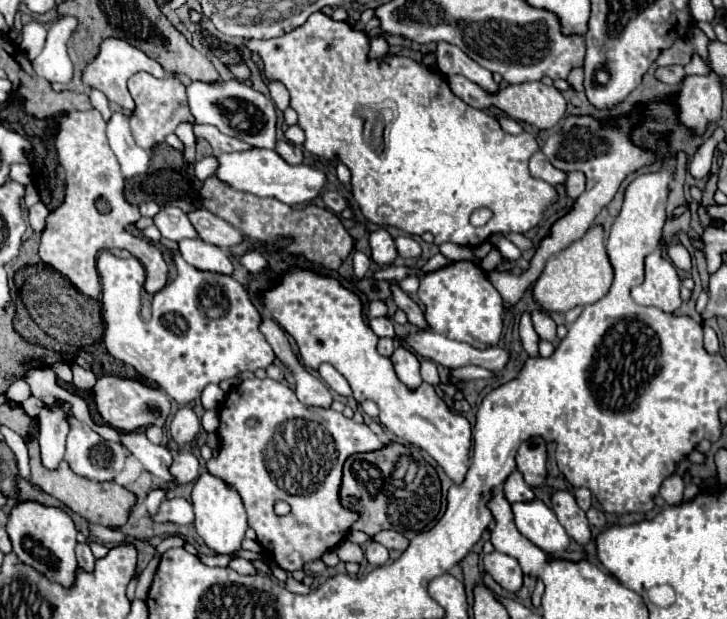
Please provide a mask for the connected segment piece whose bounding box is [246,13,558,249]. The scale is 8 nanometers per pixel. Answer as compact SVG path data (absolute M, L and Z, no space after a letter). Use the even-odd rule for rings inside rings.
M314 13L310 15L310 19L304 23L304 27L300 29L294 29L278 39L270 39L270 41L256 41L256 39L250 39L246 41L246 47L252 51L252 53L258 53L264 61L264 73L268 79L278 79L282 81L288 91L290 91L290 107L298 113L298 125L304 129L306 133L306 141L304 141L304 149L318 155L318 157L326 157L326 159L340 159L352 173L352 195L354 199L358 201L360 209L362 209L362 215L376 223L376 225L394 225L410 235L422 235L422 233L432 233L434 235L434 243L436 245L442 245L442 243L456 243L456 245L462 245L462 247L472 247L476 249L478 245L482 245L492 233L528 233L530 229L534 229L544 211L554 203L558 201L558 193L552 185L548 185L546 181L540 181L540 179L534 179L528 171L528 161L530 157L540 149L536 139L530 135L530 133L520 133L520 135L510 135L510 133L504 133L502 127L498 125L498 121L494 117L490 117L488 113L480 111L480 109L474 109L470 105L466 105L462 99L458 99L444 75L436 73L436 71L430 71L426 67L420 67L416 61L408 59L408 57L398 57L398 55L386 55L382 59L374 59L374 61L368 61L368 45L370 45L370 39L362 33L362 31L354 31L346 21L334 21L330 19L328 15L324 13ZM386 99L392 99L398 107L398 115L394 117L394 121L390 123L390 139L388 139L388 145L384 147L384 155L376 155L364 141L364 117L358 115L358 111L366 105L372 105L372 103L384 103ZM480 207L488 207L494 217L490 219L490 223L486 223L484 227L472 227L470 225L470 215L474 209L480 209Z

